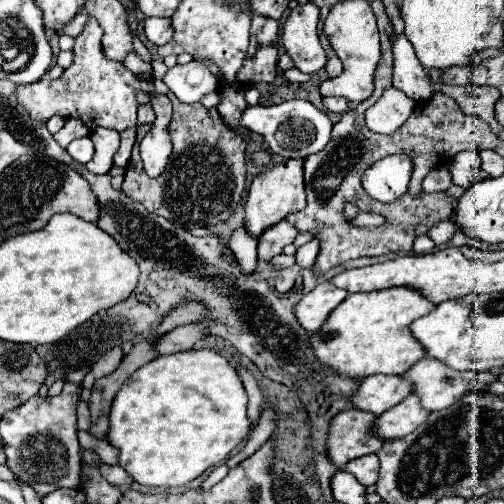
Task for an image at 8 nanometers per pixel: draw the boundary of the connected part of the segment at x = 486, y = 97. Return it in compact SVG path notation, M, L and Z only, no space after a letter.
M432 81L435 92L442 92L453 98L467 114L475 114L481 120L489 122L491 130L497 134L503 128L493 118L493 106L499 98L497 88L493 86L479 86L479 84L467 84L467 86L453 86Z

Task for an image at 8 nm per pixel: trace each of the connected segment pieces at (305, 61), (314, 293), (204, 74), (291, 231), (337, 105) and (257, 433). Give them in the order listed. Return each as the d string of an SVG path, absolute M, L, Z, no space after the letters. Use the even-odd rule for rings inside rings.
M313 2L299 4L289 12L281 34L281 42L295 66L309 74L319 72L327 62L325 50L321 48L317 36L317 20L319 8Z
M321 282L317 284L317 288L313 288L307 296L303 296L297 306L293 308L293 314L297 316L297 322L305 328L305 330L319 330L321 324L325 322L325 318L329 316L329 312L341 304L341 300L345 300L347 292L341 288L335 288L329 282Z
M191 60L185 66L173 66L163 76L163 82L181 102L199 102L203 94L217 90L217 78L211 76L209 68L197 60Z
M281 220L279 224L275 224L273 228L269 228L261 238L259 238L259 258L261 260L269 260L277 254L283 252L283 248L287 244L291 244L297 236L297 228L293 228L293 224L289 224L287 220Z
M331 96L331 98L323 98L323 106L329 110L329 112L337 112L337 114L343 114L347 112L349 108L349 102L345 98L337 98L337 96Z
M263 410L261 420L259 420L259 426L249 434L247 446L229 458L229 468L235 468L241 460L245 460L245 458L251 456L253 452L257 452L257 450L271 438L273 428L275 428L275 426L273 426L273 414L271 414L271 410Z

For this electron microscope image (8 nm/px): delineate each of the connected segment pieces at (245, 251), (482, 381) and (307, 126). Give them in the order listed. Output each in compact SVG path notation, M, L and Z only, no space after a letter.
M239 226L229 236L227 246L233 248L237 262L245 268L245 272L253 272L257 264L257 238L249 236L249 232L243 226Z
M421 358L401 376L411 382L413 394L419 396L421 406L429 412L449 408L453 402L461 400L461 396L465 396L467 392L485 390L491 382L495 382L495 376L491 372L457 372L457 370L451 370L449 366L445 366L445 364L441 364L439 360L433 360L433 358Z
M287 100L273 106L247 106L239 124L245 130L261 134L271 146L271 152L279 154L281 158L307 158L309 154L323 150L331 138L333 128L329 116L307 100Z

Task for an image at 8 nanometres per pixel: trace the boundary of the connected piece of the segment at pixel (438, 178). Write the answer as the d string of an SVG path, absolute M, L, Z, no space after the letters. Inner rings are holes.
M437 166L433 168L427 178L423 180L423 190L425 192L445 192L451 186L451 174L445 166Z

